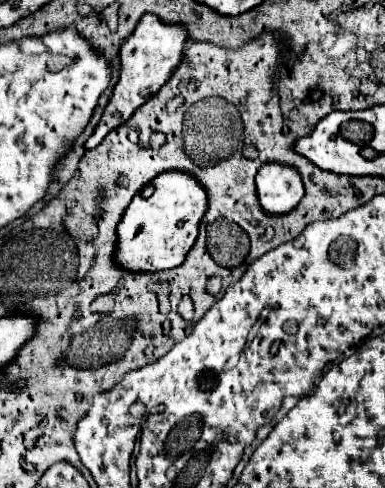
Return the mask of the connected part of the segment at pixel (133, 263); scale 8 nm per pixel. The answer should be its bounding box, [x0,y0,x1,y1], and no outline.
[114,172,208,272]

